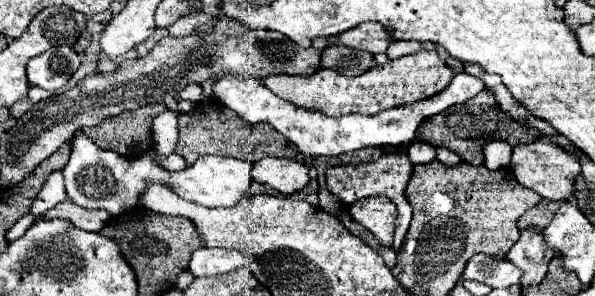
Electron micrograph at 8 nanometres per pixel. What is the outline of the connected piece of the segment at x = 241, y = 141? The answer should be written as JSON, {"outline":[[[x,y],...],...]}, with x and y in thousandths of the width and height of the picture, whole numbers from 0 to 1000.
{"outline":[[[365,338],[355,345],[355,358],[331,358],[328,372],[314,385],[301,385],[301,480],[294,493],[294,514],[314,541],[314,561],[321,561],[331,534],[345,520],[361,520],[361,527],[388,527],[402,534],[412,547],[432,547],[445,527],[476,527],[482,473],[459,439],[452,419],[432,419],[418,426],[412,419],[392,372],[378,365]]]}

